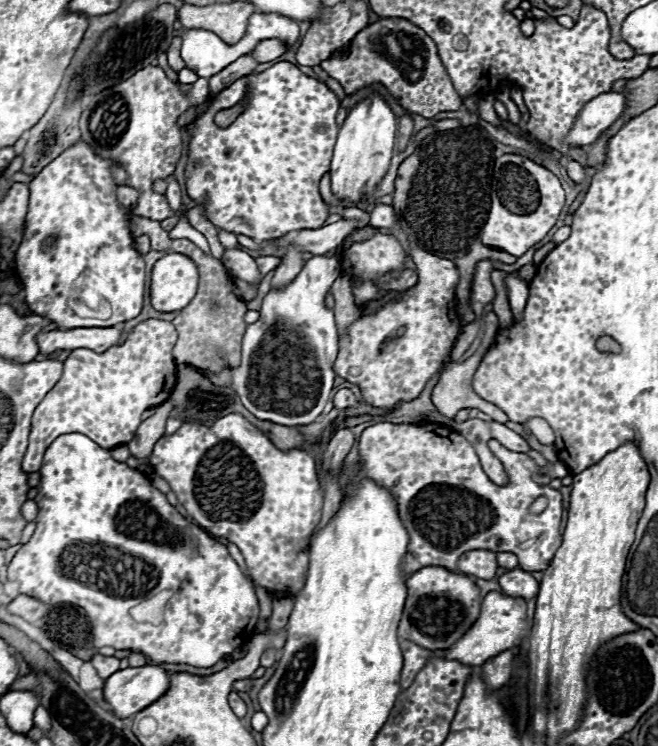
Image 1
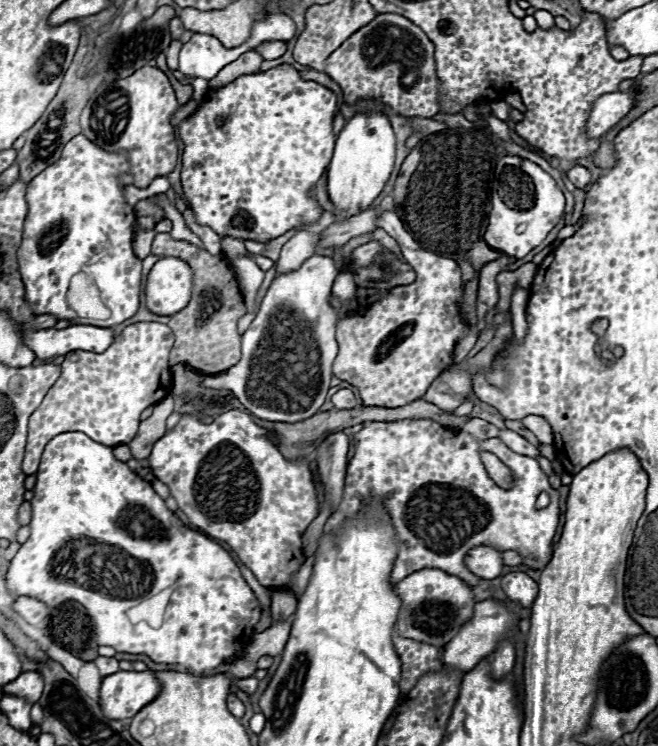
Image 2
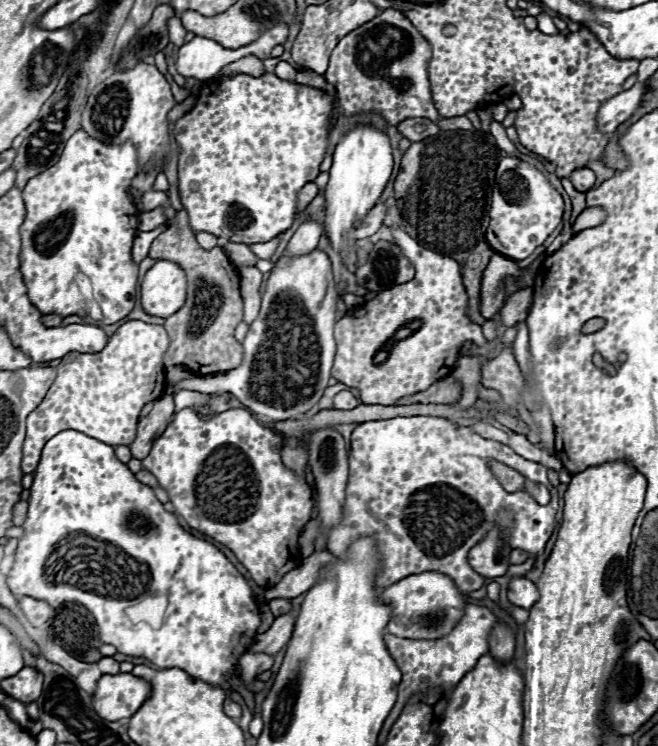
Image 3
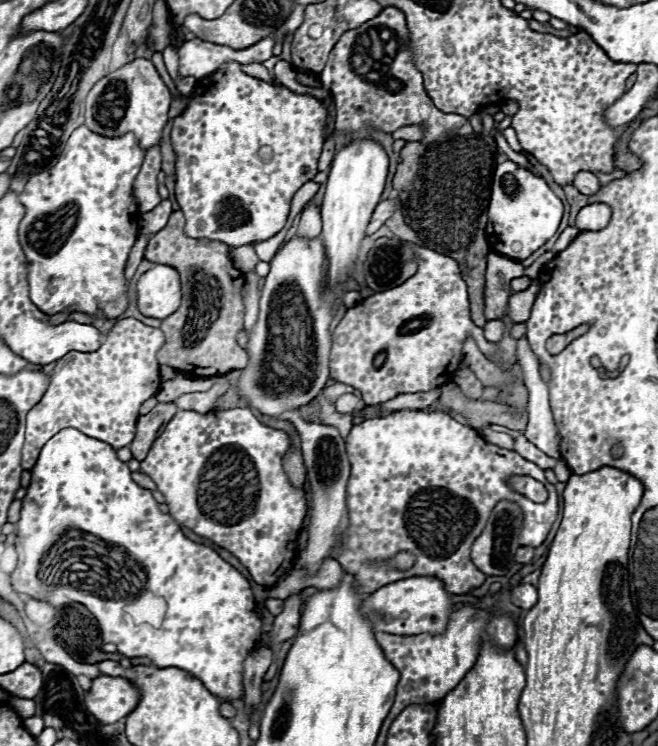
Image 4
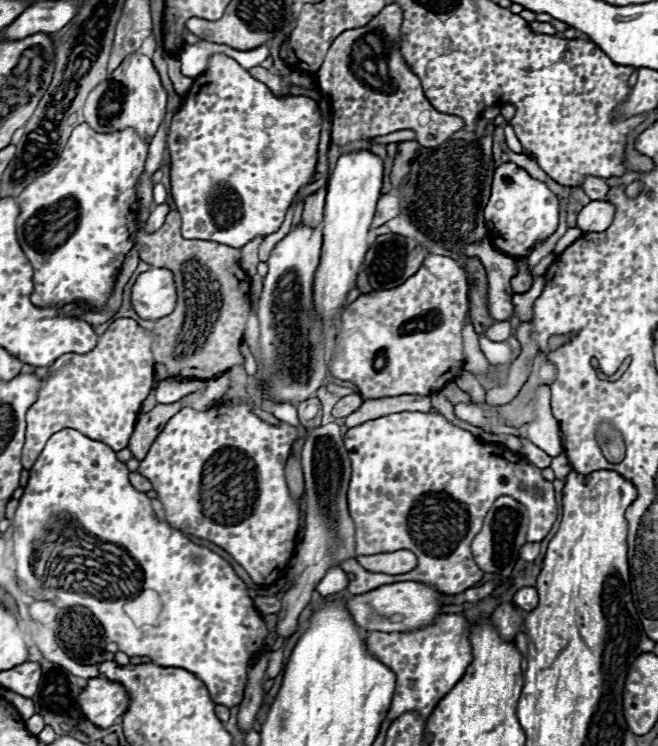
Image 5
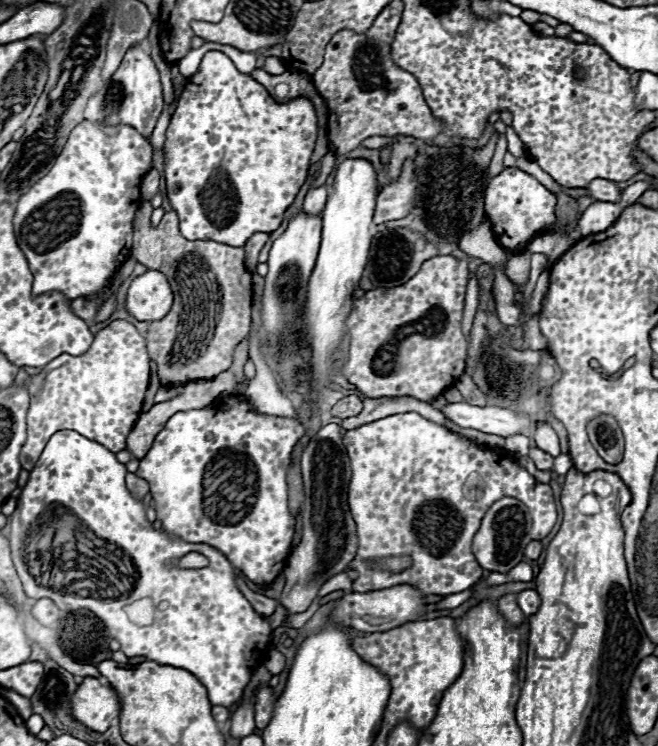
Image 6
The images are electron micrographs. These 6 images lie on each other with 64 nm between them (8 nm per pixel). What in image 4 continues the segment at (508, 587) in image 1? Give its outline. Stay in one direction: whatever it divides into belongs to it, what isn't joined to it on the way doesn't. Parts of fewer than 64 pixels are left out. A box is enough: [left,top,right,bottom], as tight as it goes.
[510,584,538,610]

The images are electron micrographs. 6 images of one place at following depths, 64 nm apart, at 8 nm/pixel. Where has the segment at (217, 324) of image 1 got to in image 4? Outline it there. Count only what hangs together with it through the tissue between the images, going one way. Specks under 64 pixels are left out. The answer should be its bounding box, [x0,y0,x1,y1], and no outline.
[144,212,248,376]

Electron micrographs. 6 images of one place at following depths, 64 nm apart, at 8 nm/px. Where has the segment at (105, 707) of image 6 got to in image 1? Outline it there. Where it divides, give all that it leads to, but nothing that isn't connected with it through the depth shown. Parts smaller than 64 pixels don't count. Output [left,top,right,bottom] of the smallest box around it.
[104,664,170,718]

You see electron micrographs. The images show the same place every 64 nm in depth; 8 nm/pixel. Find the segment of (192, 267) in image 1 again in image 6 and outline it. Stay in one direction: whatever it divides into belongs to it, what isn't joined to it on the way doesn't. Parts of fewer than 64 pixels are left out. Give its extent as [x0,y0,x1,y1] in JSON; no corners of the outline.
[126,270,174,320]

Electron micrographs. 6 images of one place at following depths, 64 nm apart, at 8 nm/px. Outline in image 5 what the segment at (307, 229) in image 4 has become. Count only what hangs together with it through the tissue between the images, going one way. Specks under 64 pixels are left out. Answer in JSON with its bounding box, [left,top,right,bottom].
[302,190,326,226]

